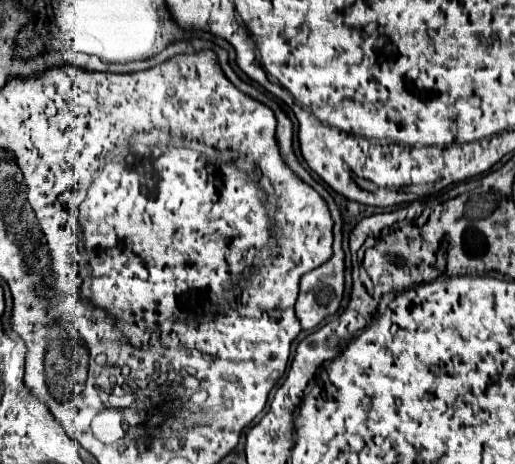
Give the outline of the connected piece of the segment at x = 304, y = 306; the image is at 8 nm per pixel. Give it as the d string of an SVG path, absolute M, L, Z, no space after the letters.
M335 239L333 257L329 259L329 263L325 263L325 267L317 267L315 271L303 275L303 279L301 279L301 291L299 291L297 305L295 305L295 313L297 313L297 319L301 321L301 327L311 331L325 317L335 315L341 307L343 295L345 295L345 253L343 253L343 241Z

